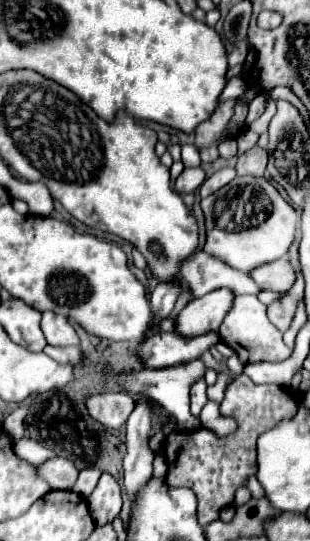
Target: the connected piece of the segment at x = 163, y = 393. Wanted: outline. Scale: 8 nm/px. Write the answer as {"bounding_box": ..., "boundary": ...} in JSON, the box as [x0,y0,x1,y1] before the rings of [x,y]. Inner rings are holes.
{"bounding_box":[117,360,207,432],"boundary":[[[193,360],[193,362],[187,362],[187,364],[179,364],[179,366],[169,366],[169,368],[159,368],[159,370],[153,370],[153,368],[145,368],[141,372],[127,372],[123,370],[117,378],[119,386],[123,386],[125,392],[131,392],[135,394],[135,390],[139,390],[139,386],[143,386],[143,382],[151,382],[151,398],[155,398],[157,404],[161,404],[169,414],[175,414],[179,418],[179,428],[183,432],[193,432],[197,430],[197,426],[201,426],[199,420],[195,420],[189,412],[189,390],[195,382],[199,382],[203,376],[205,376],[205,370],[207,366],[203,364],[203,360]]]}

